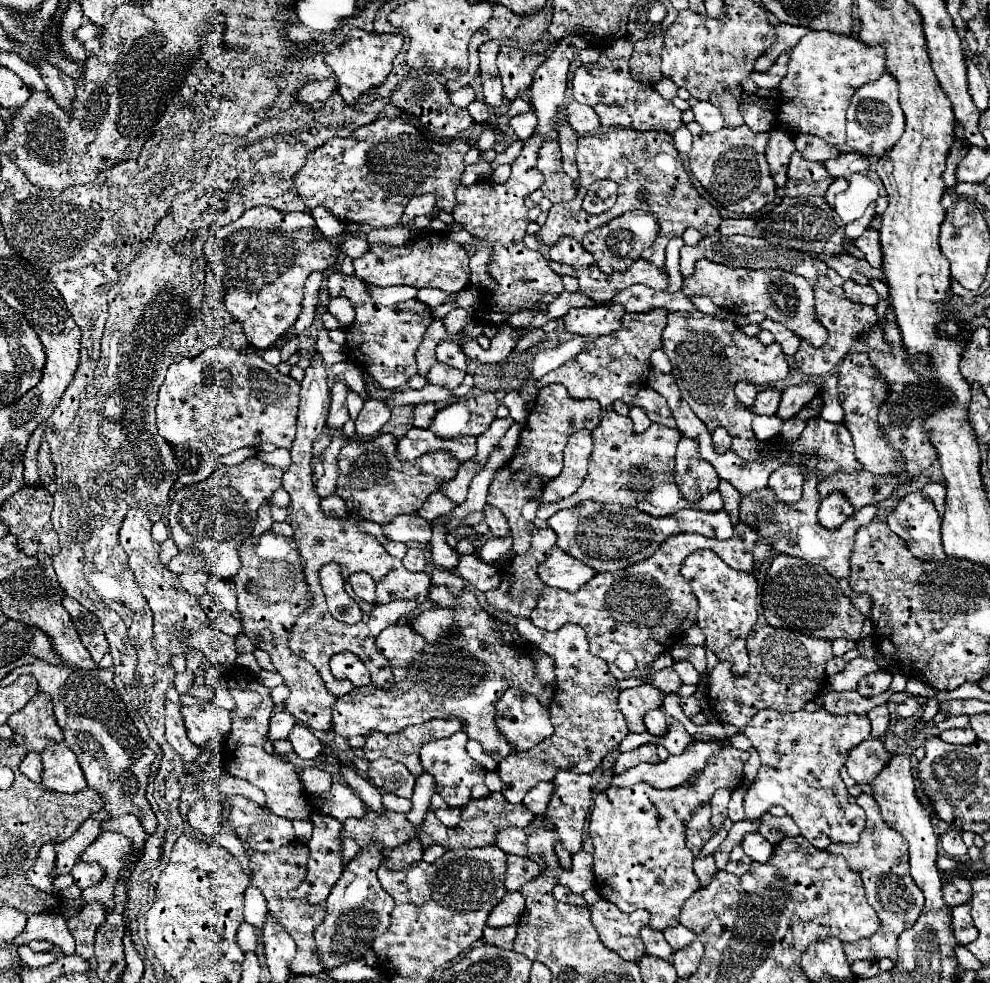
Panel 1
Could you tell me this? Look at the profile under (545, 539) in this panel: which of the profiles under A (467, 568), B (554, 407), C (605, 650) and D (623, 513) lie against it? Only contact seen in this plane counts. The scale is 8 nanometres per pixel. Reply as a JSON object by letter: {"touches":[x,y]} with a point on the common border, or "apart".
{"A":{"touches":[497,585]},"B":{"touches":[529,545]},"C":{"touches":[536,601]},"D":{"touches":[555,534]}}

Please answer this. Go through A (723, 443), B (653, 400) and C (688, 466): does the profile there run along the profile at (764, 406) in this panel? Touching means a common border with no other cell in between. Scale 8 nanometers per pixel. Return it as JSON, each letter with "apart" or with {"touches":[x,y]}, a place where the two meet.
{"A":"apart","B":"apart","C":"apart"}

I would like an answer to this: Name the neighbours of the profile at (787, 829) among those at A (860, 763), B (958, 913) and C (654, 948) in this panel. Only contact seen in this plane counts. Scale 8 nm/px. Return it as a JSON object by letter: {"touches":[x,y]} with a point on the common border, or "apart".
{"A":"apart","B":"apart","C":"apart"}

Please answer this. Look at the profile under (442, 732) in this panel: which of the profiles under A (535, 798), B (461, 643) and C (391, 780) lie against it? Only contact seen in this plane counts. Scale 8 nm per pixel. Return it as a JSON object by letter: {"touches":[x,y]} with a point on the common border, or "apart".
{"A":"apart","B":{"touches":[418,723]},"C":{"touches":[397,762]}}

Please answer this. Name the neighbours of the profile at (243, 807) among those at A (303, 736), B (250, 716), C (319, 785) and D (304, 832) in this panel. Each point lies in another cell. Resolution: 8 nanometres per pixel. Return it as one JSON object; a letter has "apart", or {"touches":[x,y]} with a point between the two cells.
{"A":"apart","B":{"touches":[278,814]},"C":"apart","D":{"touches":[293,830]}}

